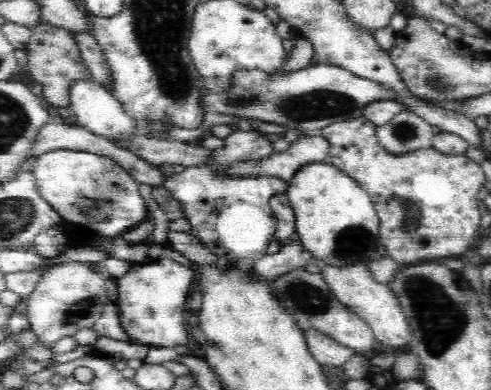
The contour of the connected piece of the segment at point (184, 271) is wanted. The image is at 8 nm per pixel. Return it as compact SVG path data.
M162 258L155 260L155 264L143 264L143 266L133 265L129 274L125 274L117 280L117 290L119 293L118 312L121 312L121 327L123 330L135 338L138 345L148 345L155 347L175 347L185 345L188 342L186 320L183 318L185 312L185 300L189 298L189 290L195 282L195 275L191 267L171 259Z

